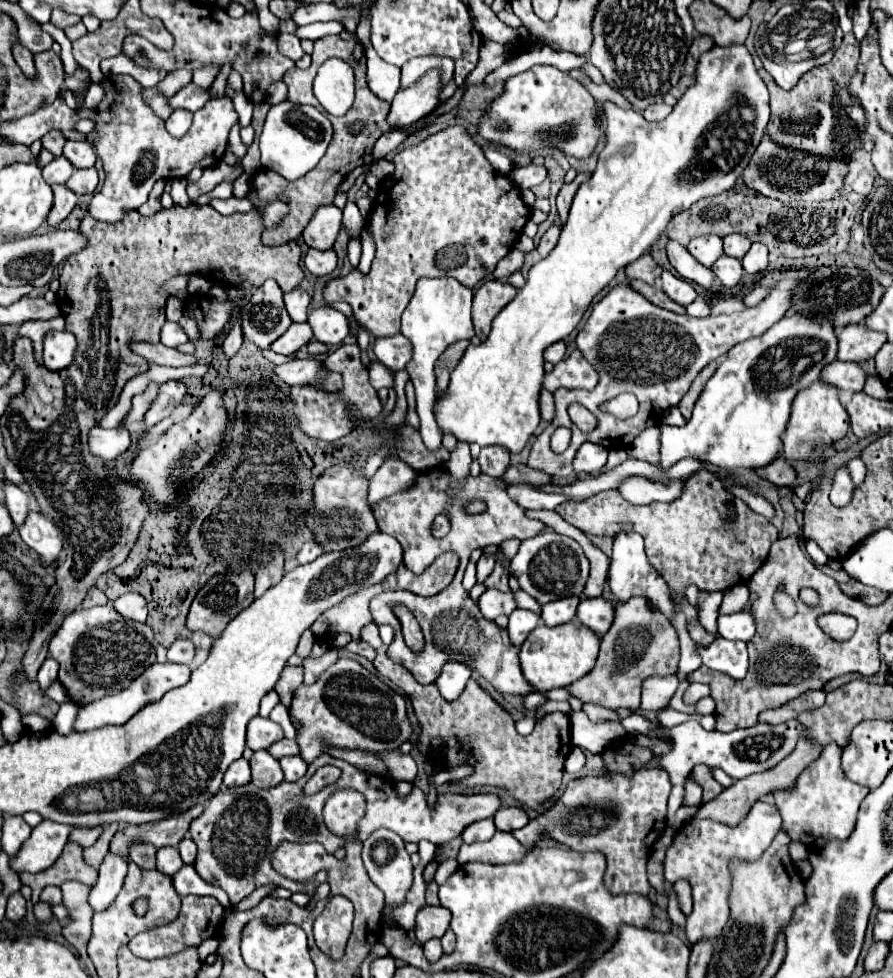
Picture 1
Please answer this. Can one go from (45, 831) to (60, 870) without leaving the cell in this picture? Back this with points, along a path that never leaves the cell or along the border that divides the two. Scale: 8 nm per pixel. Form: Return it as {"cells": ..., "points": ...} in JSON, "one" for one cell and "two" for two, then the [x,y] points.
{"cells":"two","points":[[18,874],[23,871],[37,874],[42,872],[42,870],[47,870],[60,857],[68,842]]}

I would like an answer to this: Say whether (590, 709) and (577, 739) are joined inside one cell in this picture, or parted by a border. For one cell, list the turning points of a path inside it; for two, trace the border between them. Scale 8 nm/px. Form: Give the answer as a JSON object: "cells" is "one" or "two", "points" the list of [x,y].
{"cells":"two","points":[[582,711],[584,711],[588,715],[588,718],[595,723],[601,721],[620,721]]}

